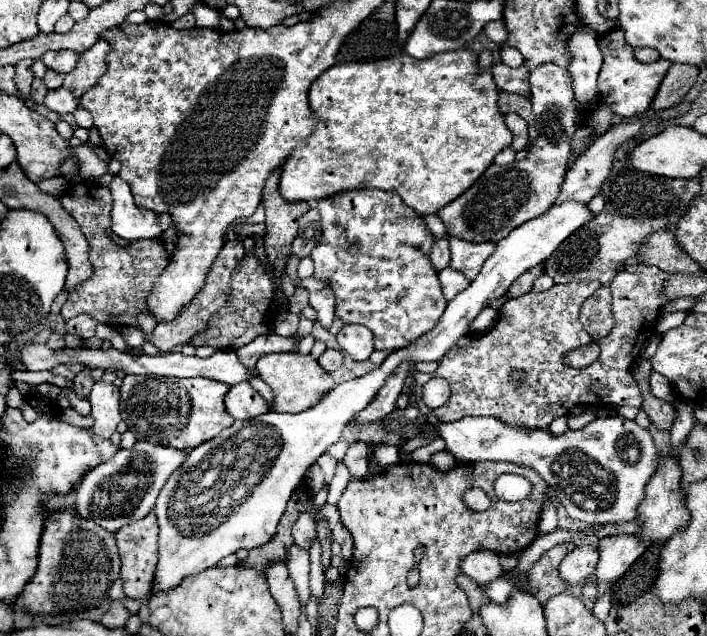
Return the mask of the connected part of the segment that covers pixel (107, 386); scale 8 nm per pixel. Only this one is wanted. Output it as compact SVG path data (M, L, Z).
M96 381L88 399L92 403L90 417L94 419L92 433L96 437L110 439L116 431L116 425L120 423L120 389L112 383Z

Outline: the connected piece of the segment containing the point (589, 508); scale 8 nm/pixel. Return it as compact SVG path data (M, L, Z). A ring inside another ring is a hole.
M618 415L594 419L584 429L566 431L560 437L550 435L548 429L530 431L490 417L464 417L454 423L422 427L424 435L430 431L444 439L446 449L460 461L508 461L534 469L556 491L566 513L588 525L634 521L644 487L658 465L650 431Z

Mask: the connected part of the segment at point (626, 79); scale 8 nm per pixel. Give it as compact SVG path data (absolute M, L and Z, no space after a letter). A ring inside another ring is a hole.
M614 27L612 31L600 35L598 43L600 43L600 51L604 55L604 63L602 63L602 69L598 75L598 87L600 87L602 101L620 117L632 117L632 115L638 115L638 113L644 113L646 109L650 109L650 103L672 63L668 63L668 59L658 59L648 65L636 61L634 49L626 43L624 31L620 27Z

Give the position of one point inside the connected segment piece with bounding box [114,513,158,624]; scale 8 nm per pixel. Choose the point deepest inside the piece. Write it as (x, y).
(138, 542)

